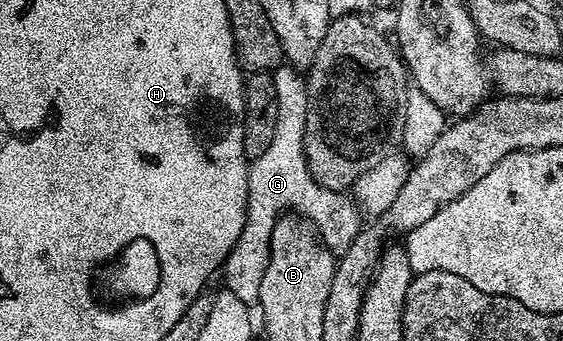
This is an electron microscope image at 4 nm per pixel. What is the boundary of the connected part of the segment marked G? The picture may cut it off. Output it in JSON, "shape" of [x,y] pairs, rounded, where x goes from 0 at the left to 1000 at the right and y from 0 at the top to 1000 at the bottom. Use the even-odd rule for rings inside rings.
{"shape":[[[497,220],[487,226],[494,364],[488,367],[487,402],[474,440],[442,484],[439,639],[432,683],[425,686],[396,777],[401,853],[444,897],[455,894],[460,874],[469,795],[480,765],[480,704],[487,663],[508,622],[526,622],[536,642],[547,645],[570,716],[599,757],[616,739],[645,666],[645,633],[629,578],[615,560],[568,548],[551,510],[542,457],[547,243],[540,226],[526,235],[520,223]]]}

